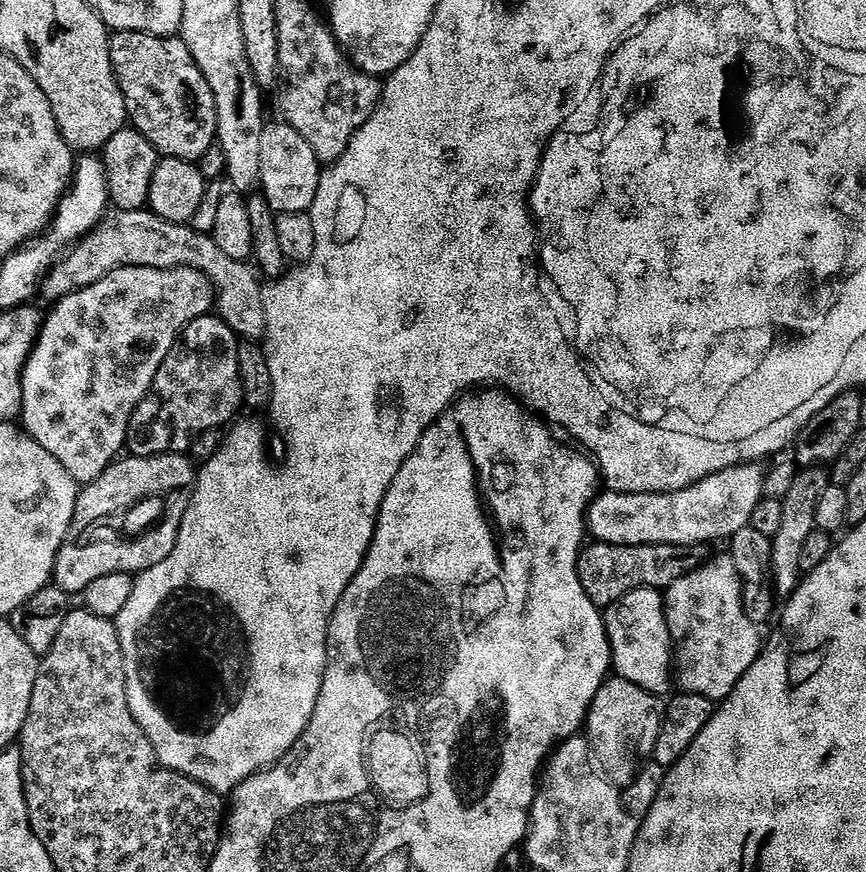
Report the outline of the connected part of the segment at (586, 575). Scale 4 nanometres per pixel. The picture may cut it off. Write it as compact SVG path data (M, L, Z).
M615 544L587 551L583 563L578 564L576 574L590 602L594 602L601 610L608 610L636 588L668 589L674 582L678 582L678 578L708 563L713 555L713 549L707 544L643 544L642 546Z

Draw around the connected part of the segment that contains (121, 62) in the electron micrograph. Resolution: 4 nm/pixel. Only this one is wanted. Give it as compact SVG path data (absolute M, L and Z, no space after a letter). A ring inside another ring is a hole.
M118 32L111 37L108 54L112 59L112 73L124 99L124 110L131 127L145 137L161 157L169 160L200 162L217 143L216 106L210 86L206 82L201 65L180 38L145 36L139 32ZM176 86L184 86L186 96L176 96Z

